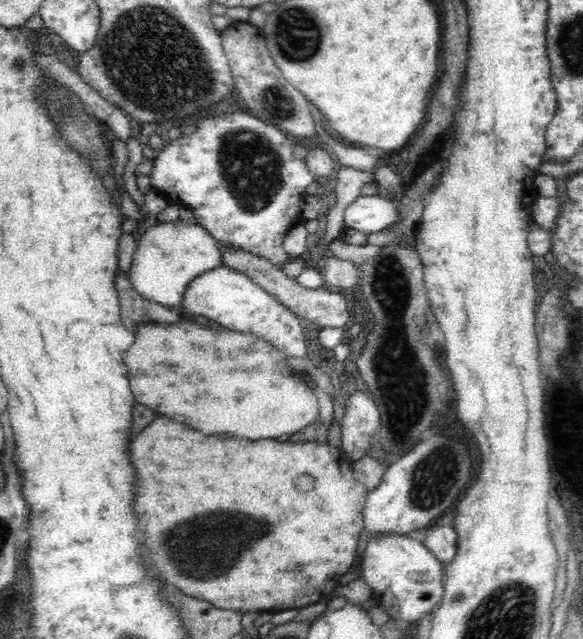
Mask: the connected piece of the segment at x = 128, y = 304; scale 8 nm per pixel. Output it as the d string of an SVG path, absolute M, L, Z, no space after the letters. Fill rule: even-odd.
M119 269L114 276L114 289L120 305L120 320L131 333L135 332L138 325L175 323L179 320L178 313L172 311L172 308L140 297L128 280L126 272Z

